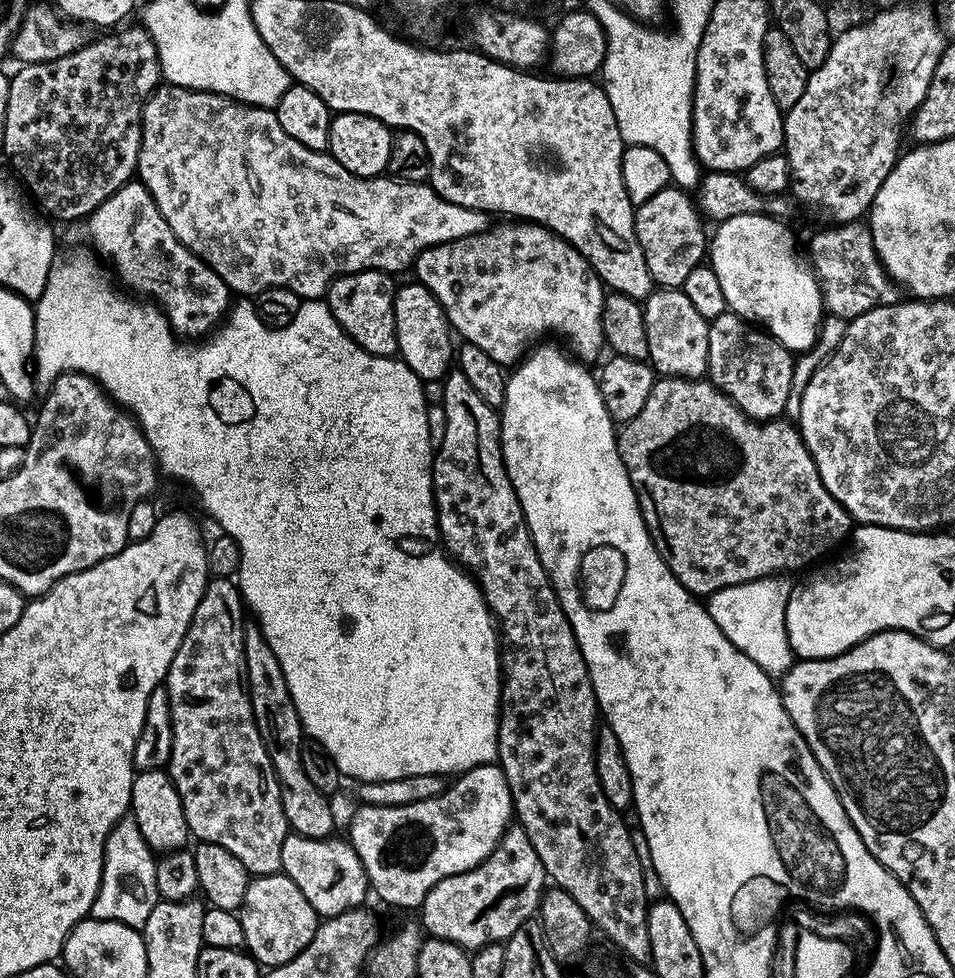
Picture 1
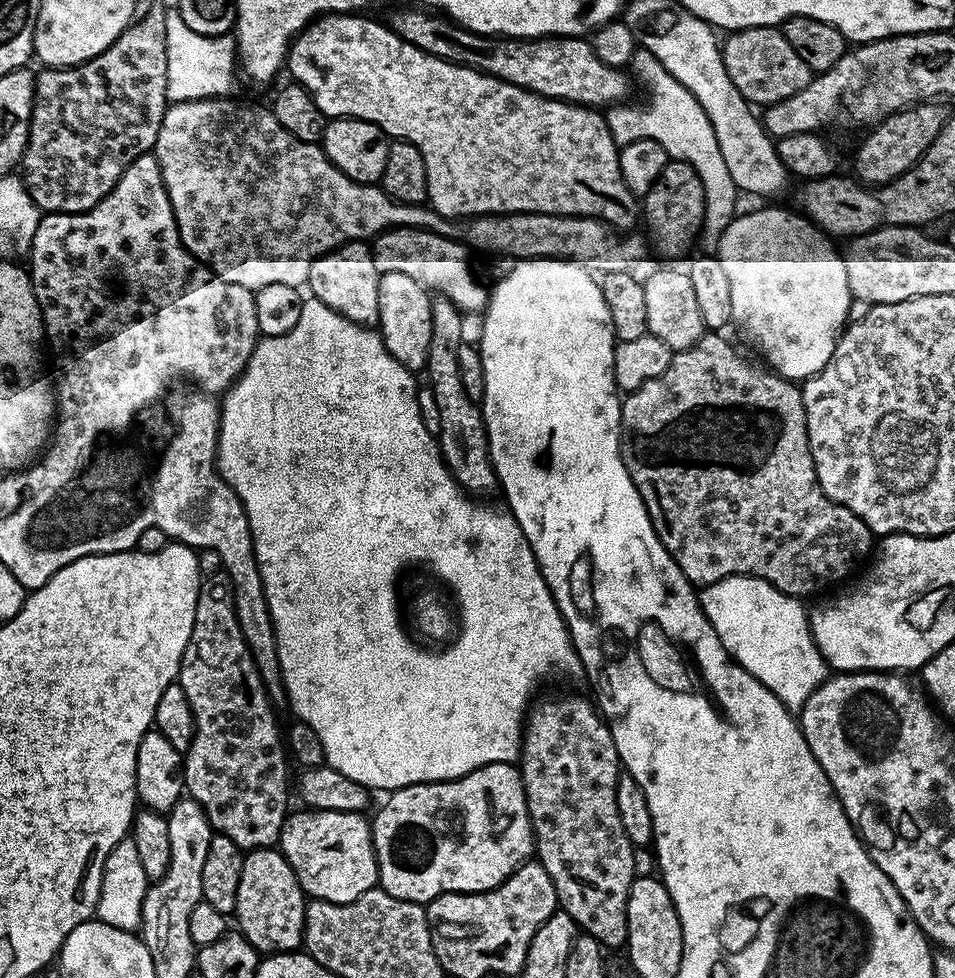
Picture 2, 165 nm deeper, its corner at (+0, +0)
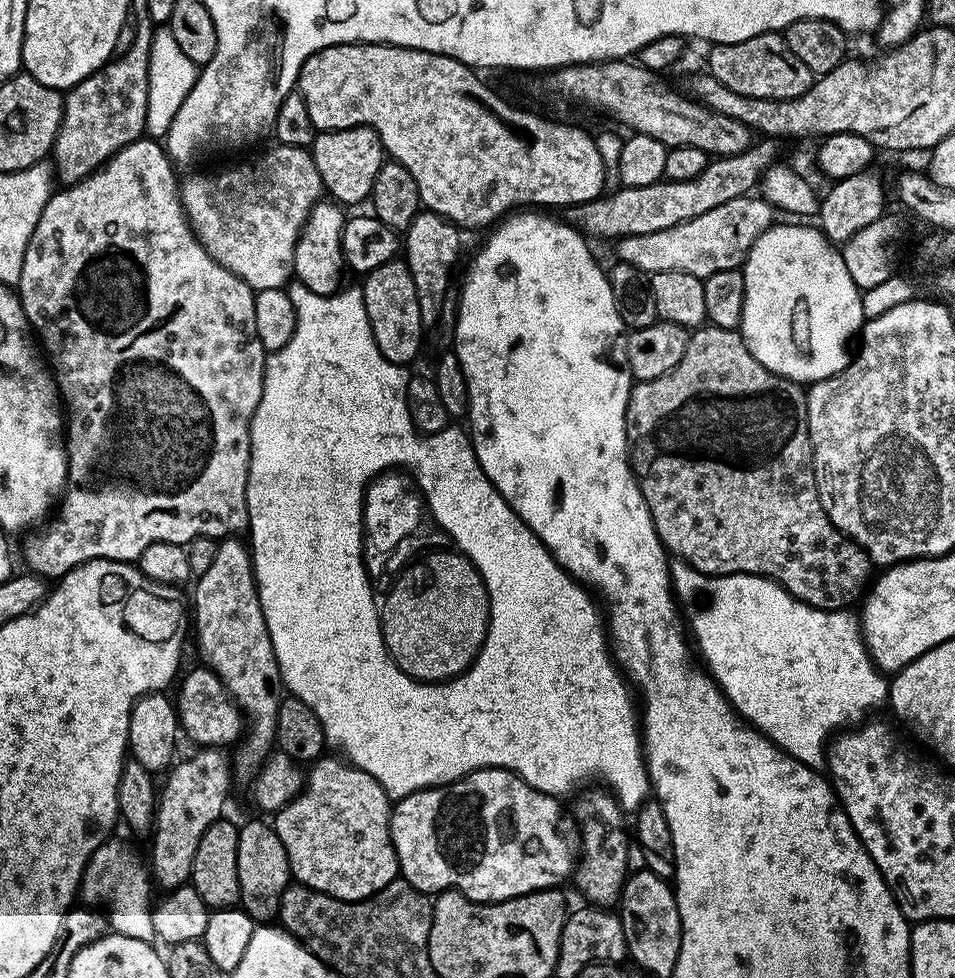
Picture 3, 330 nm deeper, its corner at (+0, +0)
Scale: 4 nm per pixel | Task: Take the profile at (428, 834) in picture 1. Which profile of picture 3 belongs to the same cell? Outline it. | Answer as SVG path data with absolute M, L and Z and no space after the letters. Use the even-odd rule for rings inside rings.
M480 768L471 772L463 780L454 780L450 784L435 788L423 788L409 796L399 797L392 804L392 818L388 821L392 845L396 851L396 860L400 863L399 875L409 880L413 886L425 894L439 894L449 890L461 892L469 900L475 900L478 904L496 904L499 900L509 900L515 896L525 896L531 892L541 892L547 888L555 888L563 885L563 880L573 875L574 872L574 848L568 845L564 832L560 829L560 804L561 801L555 796L547 796L531 788L521 776L507 772L504 768Z

